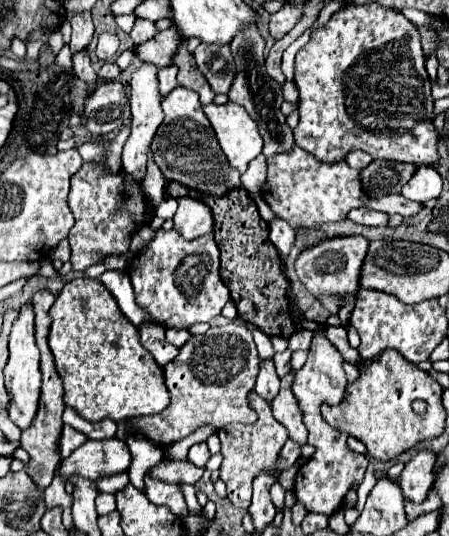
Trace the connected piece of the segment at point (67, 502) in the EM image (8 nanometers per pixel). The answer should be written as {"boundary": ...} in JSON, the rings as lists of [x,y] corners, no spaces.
{"boundary":[[[56,469],[56,473],[54,473],[54,481],[52,481],[52,485],[44,491],[44,501],[46,501],[46,507],[50,509],[50,507],[56,507],[56,505],[60,505],[60,507],[68,507],[72,506],[72,495],[69,495],[65,491],[66,479],[58,473],[58,469]]]}

